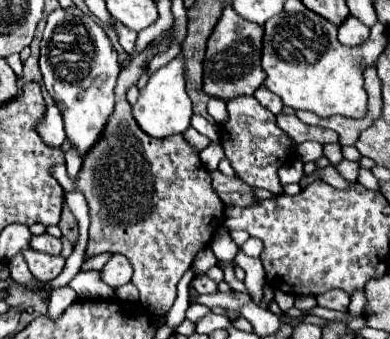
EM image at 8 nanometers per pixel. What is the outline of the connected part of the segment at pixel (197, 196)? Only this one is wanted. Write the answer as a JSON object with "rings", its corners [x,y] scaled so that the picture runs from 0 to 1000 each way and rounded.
{"rings":[[[433,88],[423,112],[413,112],[403,130],[382,130],[362,159],[336,171],[331,195],[310,201],[310,218],[295,248],[295,330],[279,342],[259,389],[259,407],[218,454],[197,525],[182,531],[172,513],[172,496],[136,496],[136,519],[146,525],[146,537],[156,537],[162,560],[213,566],[228,602],[233,667],[228,667],[228,714],[218,737],[218,767],[259,743],[326,755],[346,796],[341,838],[351,844],[362,867],[362,897],[377,914],[387,914],[387,926],[403,926],[403,932],[418,932],[444,903],[454,879],[454,832],[490,791],[495,749],[505,749],[505,737],[521,737],[546,708],[551,684],[572,661],[572,619],[577,619],[577,602],[541,555],[541,525],[531,496],[515,490],[510,454],[474,419],[474,407],[464,395],[449,395],[444,407],[382,407],[382,395],[372,395],[346,360],[336,336],[336,307],[321,289],[331,254],[341,254],[372,218],[377,183],[392,165],[433,147],[438,112],[444,100]]]}

